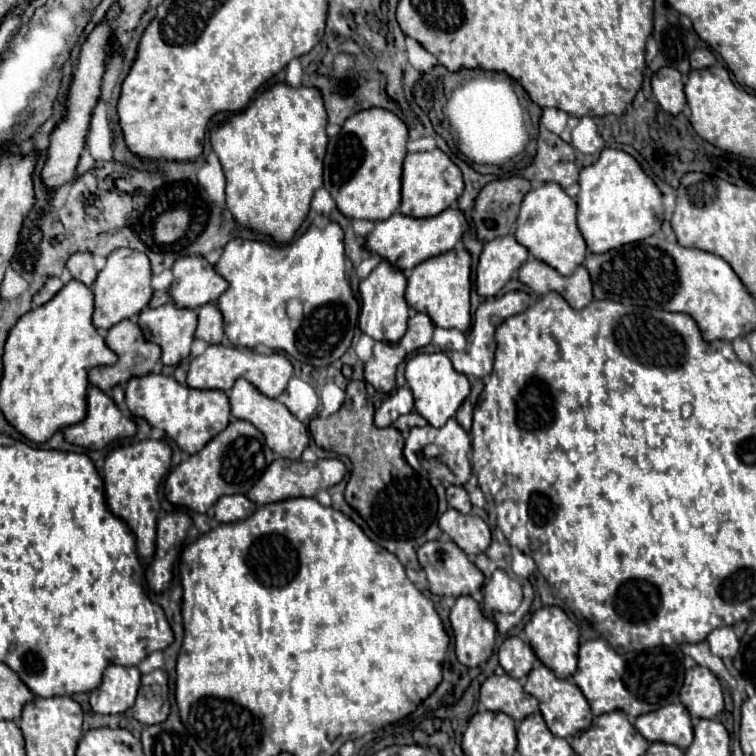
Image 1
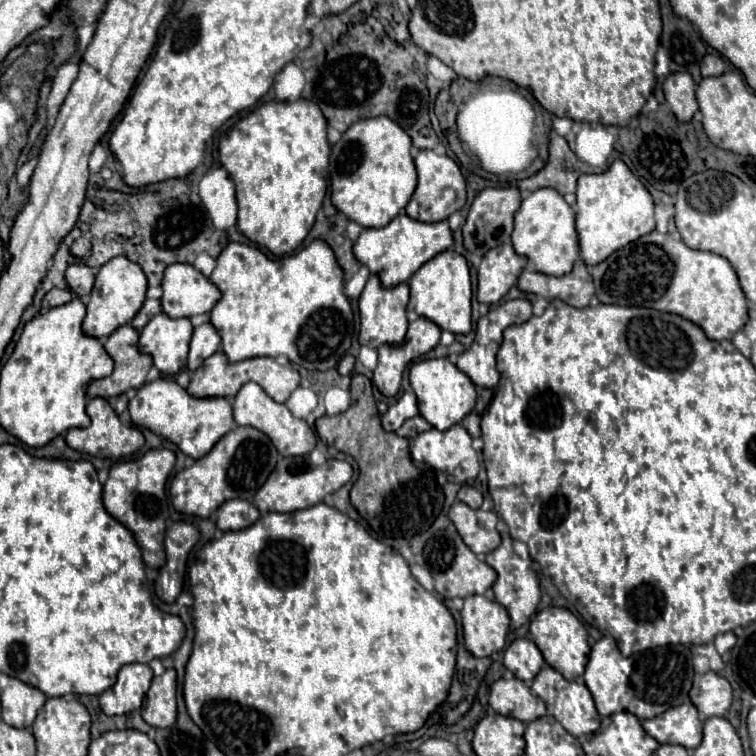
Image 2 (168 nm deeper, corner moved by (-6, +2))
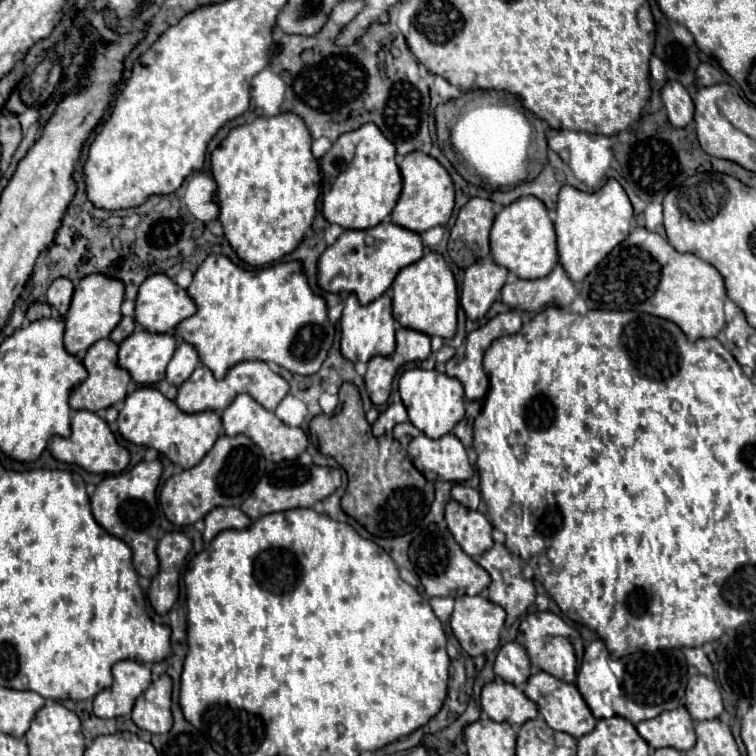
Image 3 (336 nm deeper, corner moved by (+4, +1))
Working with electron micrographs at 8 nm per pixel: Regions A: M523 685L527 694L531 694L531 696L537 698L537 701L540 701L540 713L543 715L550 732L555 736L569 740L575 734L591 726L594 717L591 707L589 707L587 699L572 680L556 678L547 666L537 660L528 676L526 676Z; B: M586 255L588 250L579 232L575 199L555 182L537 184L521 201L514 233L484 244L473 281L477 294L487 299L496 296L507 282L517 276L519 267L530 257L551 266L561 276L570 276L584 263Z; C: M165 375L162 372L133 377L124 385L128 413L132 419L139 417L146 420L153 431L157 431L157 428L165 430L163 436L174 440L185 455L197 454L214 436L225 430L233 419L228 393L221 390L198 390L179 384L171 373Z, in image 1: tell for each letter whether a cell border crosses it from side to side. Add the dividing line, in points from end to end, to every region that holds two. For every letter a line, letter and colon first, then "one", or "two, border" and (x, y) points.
A: one
B: two, border (513, 233), (514, 237), (527, 250), (530, 256)
C: one

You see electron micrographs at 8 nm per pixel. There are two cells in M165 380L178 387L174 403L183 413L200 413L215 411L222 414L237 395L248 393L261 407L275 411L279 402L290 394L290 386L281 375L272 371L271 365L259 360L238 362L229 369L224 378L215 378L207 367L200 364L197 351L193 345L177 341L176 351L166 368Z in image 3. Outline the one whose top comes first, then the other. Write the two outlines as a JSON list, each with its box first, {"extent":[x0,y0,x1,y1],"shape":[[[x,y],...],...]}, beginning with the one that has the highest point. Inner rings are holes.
[{"extent":[165,341,200,388],"shape":[[[177,341],[175,354],[166,368],[165,380],[179,388],[199,365],[200,360],[193,345]]]},{"extent":[174,360,290,414],"shape":[[[259,360],[238,362],[229,369],[224,378],[215,378],[207,367],[200,364],[191,377],[179,386],[174,403],[183,413],[200,413],[200,411],[215,411],[222,414],[229,407],[237,395],[248,393],[261,407],[275,411],[279,402],[290,394],[290,386],[281,375],[272,371],[271,365]]]}]

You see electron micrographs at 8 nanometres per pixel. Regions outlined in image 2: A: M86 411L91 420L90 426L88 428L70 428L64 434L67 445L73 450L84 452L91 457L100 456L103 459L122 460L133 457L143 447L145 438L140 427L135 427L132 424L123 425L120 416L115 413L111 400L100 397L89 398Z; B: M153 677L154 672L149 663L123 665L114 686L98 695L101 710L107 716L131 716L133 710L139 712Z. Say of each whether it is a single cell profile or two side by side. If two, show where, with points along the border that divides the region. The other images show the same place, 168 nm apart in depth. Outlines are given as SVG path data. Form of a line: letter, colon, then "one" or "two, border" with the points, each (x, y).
A: one
B: one

